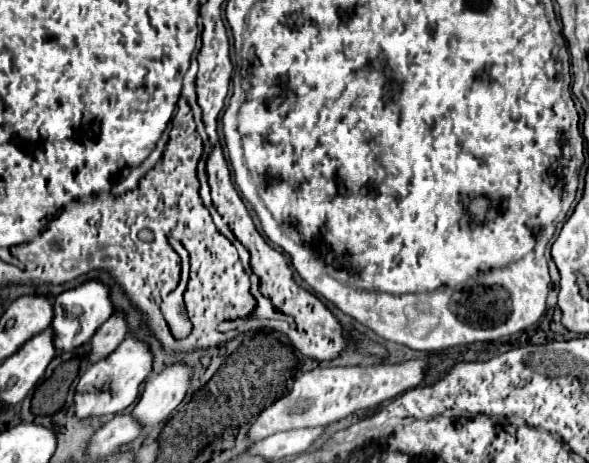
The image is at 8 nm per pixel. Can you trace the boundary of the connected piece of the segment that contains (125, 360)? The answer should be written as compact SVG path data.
M128 335L108 357L96 361L90 365L84 375L80 377L76 385L76 395L74 395L74 405L76 405L76 415L86 419L86 417L100 417L100 415L114 415L124 409L128 409L136 397L138 397L138 387L144 379L152 375L152 351L150 345L136 335Z

